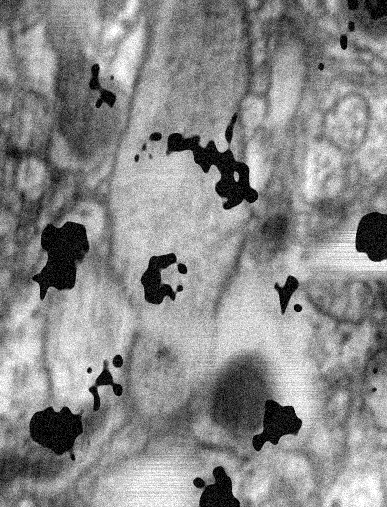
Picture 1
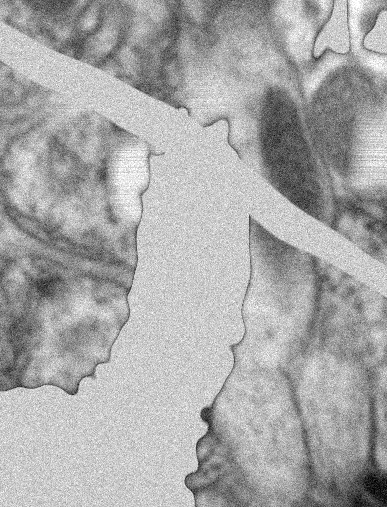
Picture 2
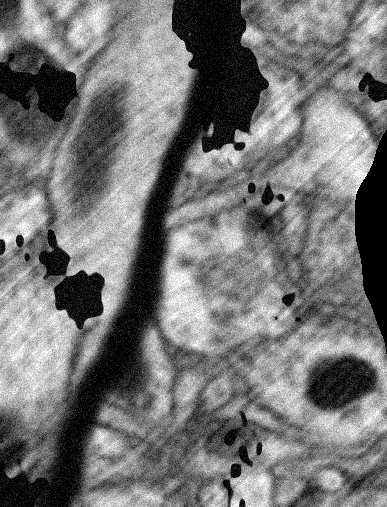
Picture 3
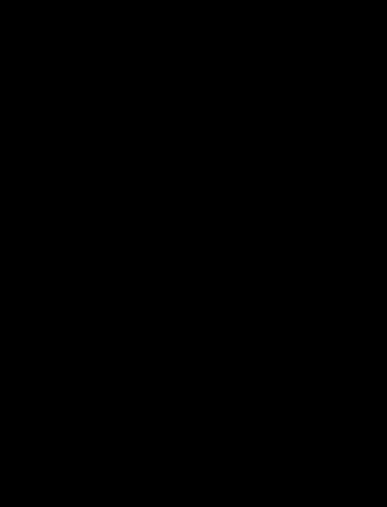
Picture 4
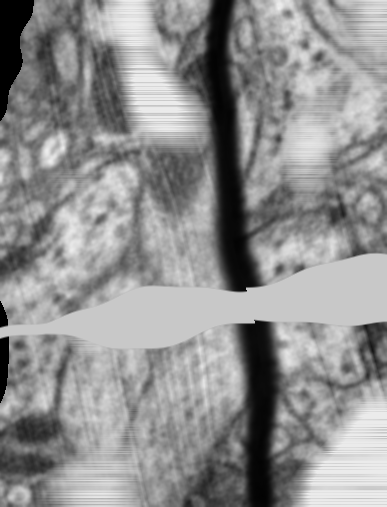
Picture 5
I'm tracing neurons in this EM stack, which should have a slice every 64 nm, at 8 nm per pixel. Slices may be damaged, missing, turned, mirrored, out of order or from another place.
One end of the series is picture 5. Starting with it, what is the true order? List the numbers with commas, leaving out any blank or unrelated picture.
5, 2, 3, 1

